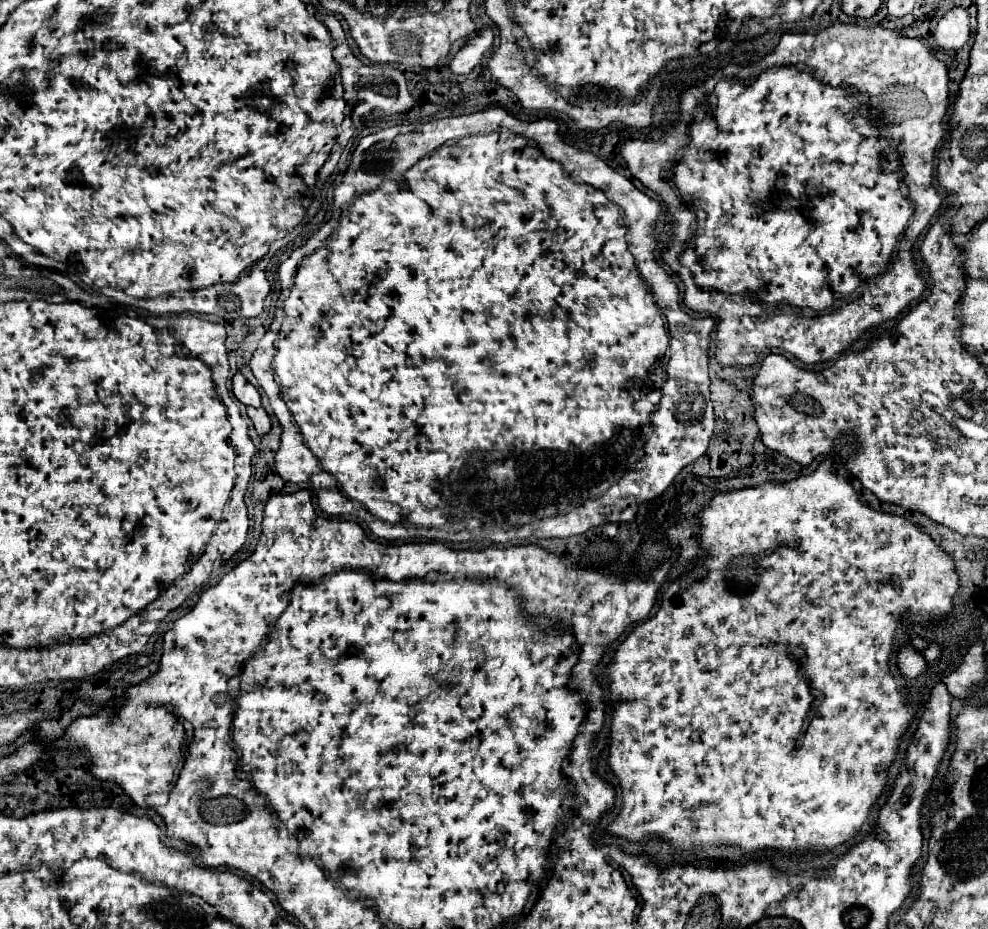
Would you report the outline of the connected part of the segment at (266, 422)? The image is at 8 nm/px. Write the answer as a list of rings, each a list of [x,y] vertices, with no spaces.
[[[247,408],[247,416],[253,420],[257,434],[267,434],[271,430],[271,420],[269,420],[265,408]]]

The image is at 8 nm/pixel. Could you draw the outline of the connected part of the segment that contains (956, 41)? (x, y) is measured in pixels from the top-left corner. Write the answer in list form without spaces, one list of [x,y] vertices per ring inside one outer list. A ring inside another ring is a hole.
[[[951,8],[937,24],[935,42],[945,50],[959,50],[971,36],[971,22],[965,8]]]

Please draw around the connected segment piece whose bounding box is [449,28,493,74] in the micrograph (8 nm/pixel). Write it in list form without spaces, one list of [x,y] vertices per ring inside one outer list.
[[[487,28],[465,42],[465,46],[455,54],[449,68],[453,74],[469,74],[485,56],[485,52],[493,46],[493,32]]]

